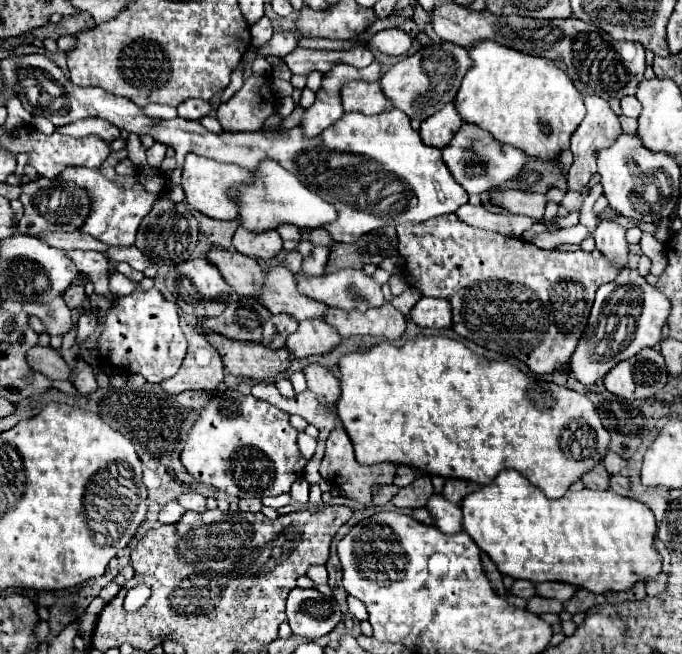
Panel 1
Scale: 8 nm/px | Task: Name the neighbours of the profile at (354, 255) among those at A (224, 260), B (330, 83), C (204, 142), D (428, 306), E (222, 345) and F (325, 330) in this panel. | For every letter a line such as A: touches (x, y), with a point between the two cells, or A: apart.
A: apart
B: apart
C: touches (364, 234)
D: apart
E: apart
F: apart

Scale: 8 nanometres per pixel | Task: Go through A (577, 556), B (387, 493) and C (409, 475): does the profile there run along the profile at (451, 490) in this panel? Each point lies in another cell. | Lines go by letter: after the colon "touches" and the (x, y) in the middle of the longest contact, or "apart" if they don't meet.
A: touches (470, 493)
B: apart
C: apart

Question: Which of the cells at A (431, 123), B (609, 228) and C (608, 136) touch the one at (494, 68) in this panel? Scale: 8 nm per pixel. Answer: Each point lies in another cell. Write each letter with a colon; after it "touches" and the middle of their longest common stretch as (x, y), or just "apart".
A: touches (458, 112)
B: apart
C: touches (579, 123)

